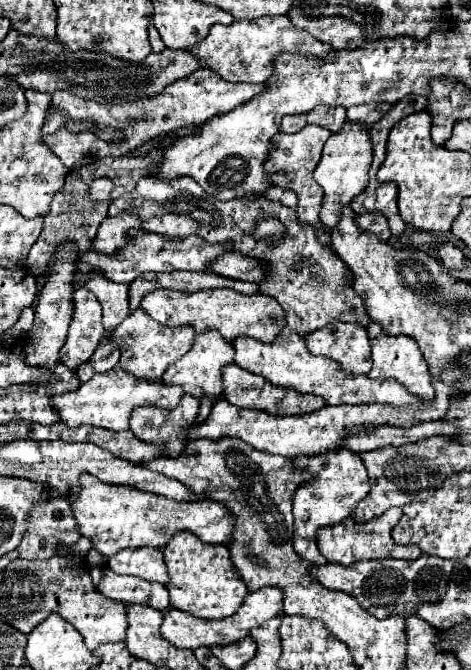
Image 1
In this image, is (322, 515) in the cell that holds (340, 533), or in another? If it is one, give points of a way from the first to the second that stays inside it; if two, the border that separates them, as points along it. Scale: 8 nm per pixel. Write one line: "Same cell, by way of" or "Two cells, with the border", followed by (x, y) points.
Two cells, with the border (326, 561), (326, 558), (321, 554), (317, 546), (317, 532), (321, 528), (334, 526), (339, 524), (339, 522), (343, 522), (345, 518), (350, 517)

